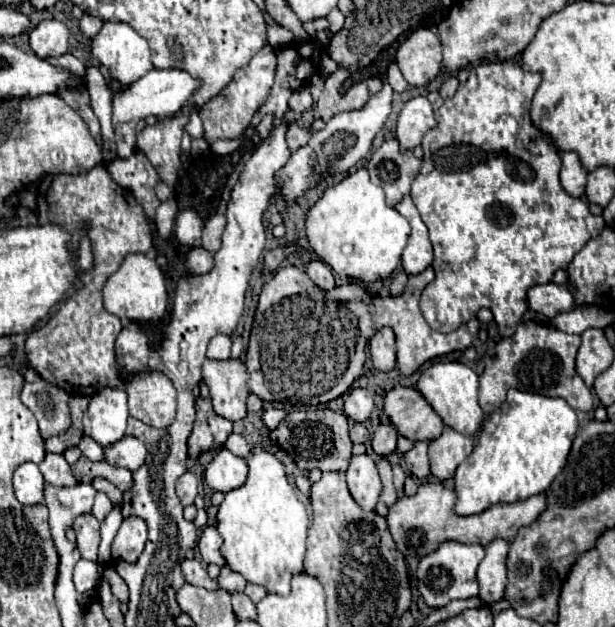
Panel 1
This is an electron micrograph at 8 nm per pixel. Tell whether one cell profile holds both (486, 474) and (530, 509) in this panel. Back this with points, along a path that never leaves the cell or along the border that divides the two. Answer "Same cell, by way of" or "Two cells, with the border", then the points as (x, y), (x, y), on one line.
Two cells, with the border (474, 515), (486, 511), (492, 505), (514, 504), (516, 501), (523, 501), (528, 499), (528, 497), (547, 492)

